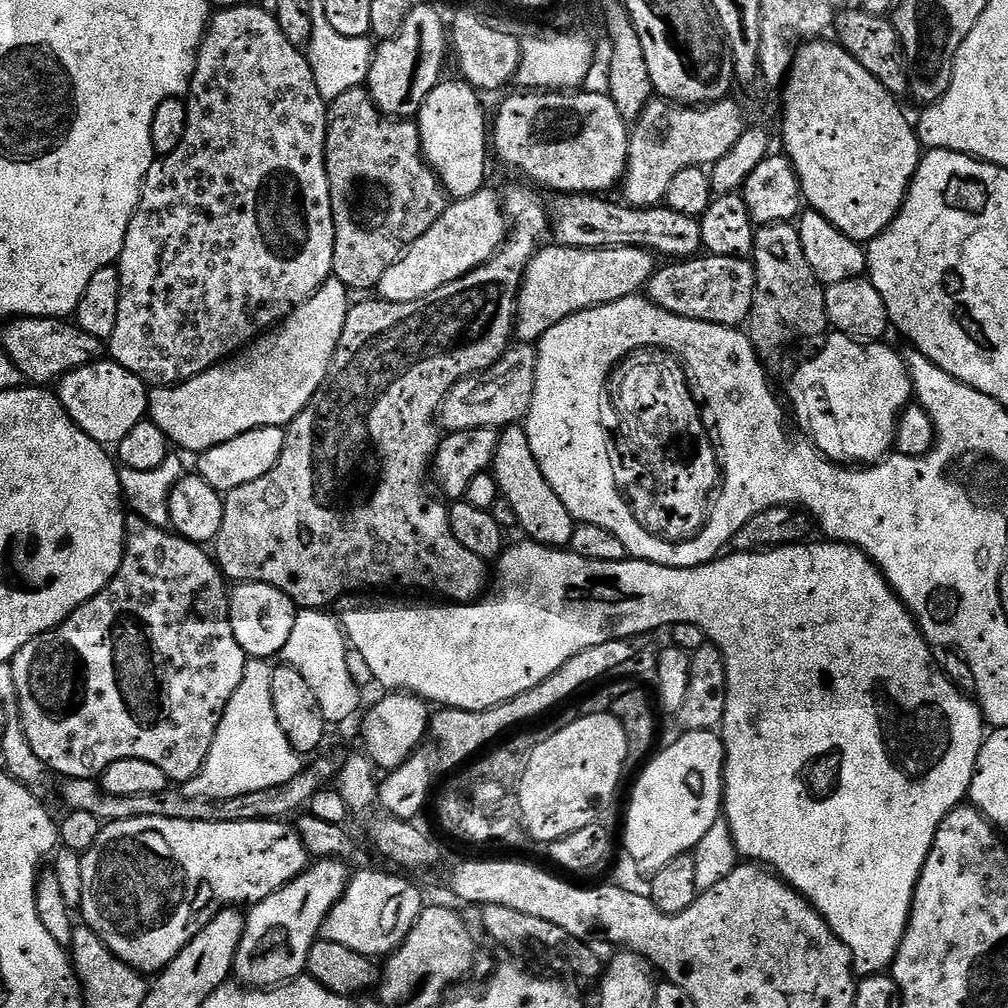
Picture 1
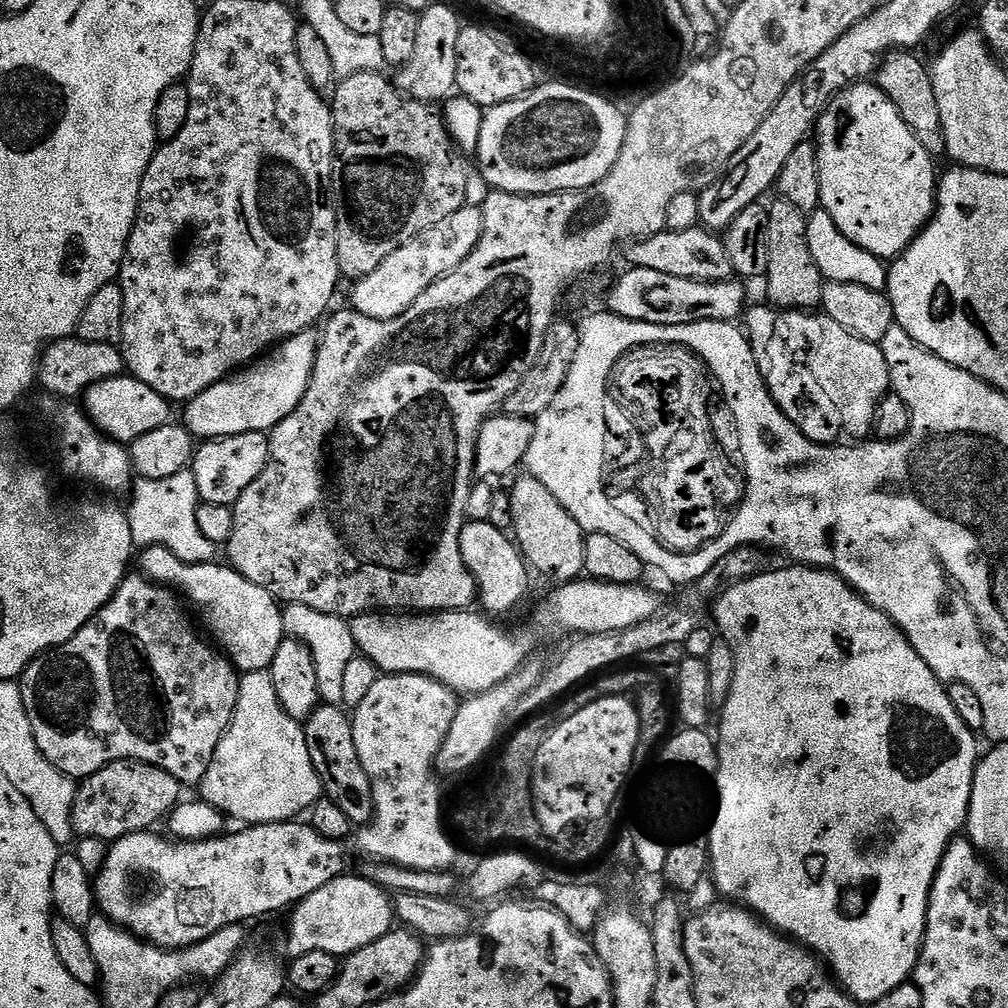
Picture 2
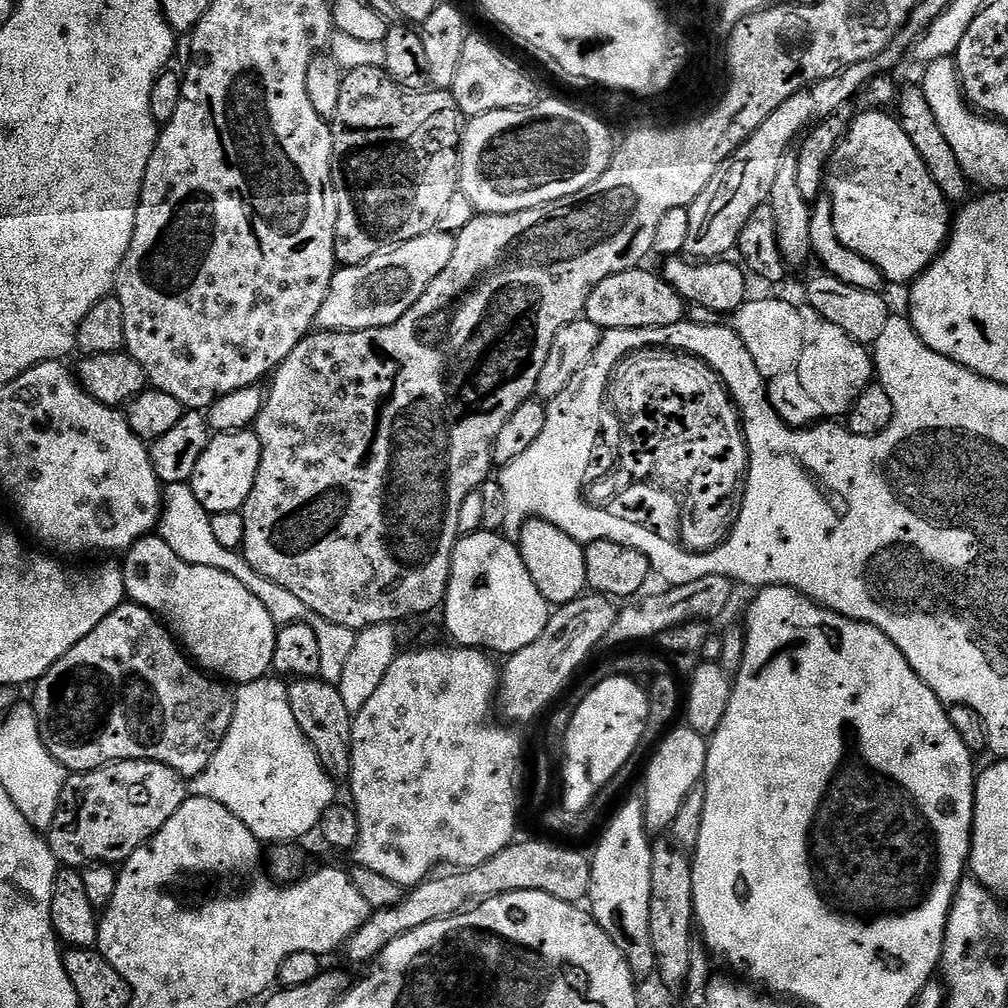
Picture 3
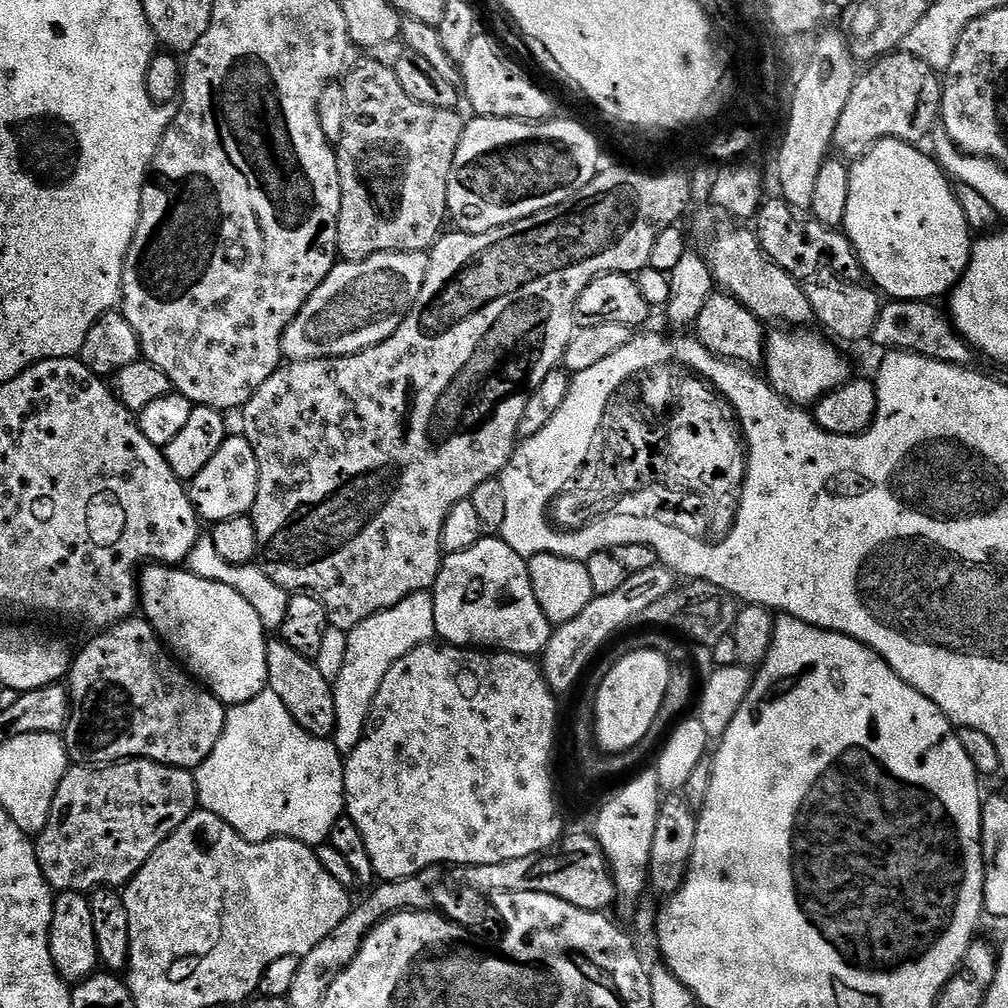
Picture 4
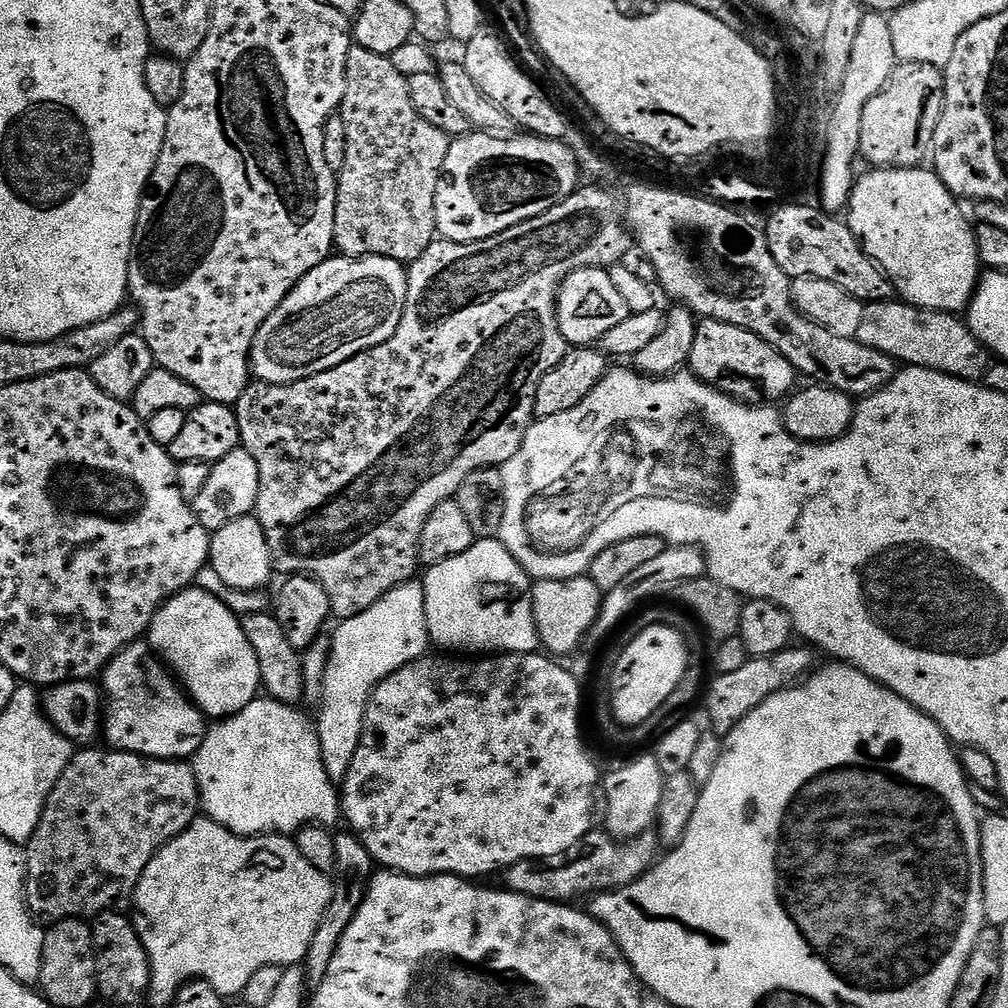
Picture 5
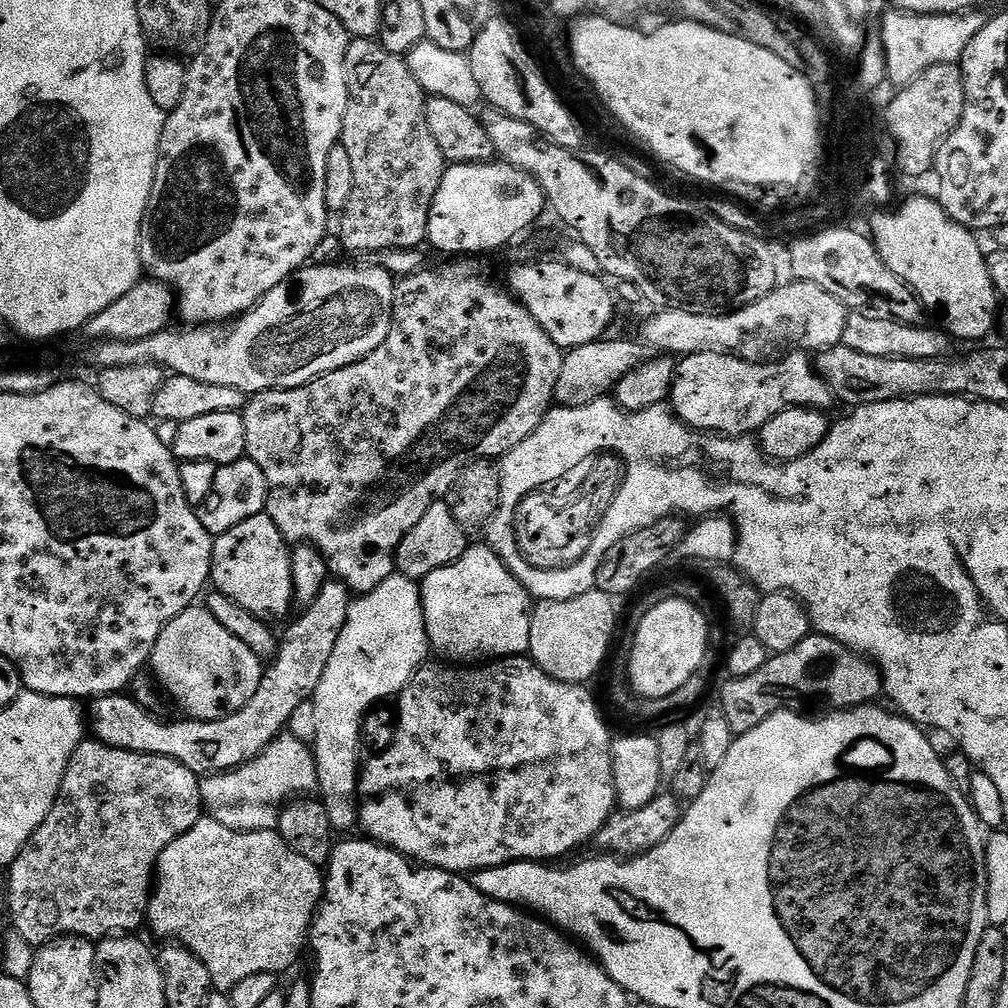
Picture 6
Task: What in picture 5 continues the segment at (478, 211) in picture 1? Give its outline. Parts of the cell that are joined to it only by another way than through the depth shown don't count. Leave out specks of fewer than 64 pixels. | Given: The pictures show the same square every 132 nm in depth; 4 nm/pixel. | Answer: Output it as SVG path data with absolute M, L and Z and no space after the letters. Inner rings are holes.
M337 255L335 258L322 261L318 266L314 266L314 270L310 270L310 274L306 274L306 278L302 278L296 283L294 290L290 290L290 294L286 294L286 298L282 298L282 306L278 306L278 310L274 310L274 314L270 314L270 318L266 318L266 322L262 322L262 330L258 330L252 347L253 377L261 384L298 382L310 378L314 374L322 374L326 370L354 358L358 353L366 351L367 348L373 348L386 342L392 337L394 330L398 330L398 322L402 322L402 310L406 306L407 293L408 269L405 265L399 264L397 260L382 258L381 256L364 256L360 260L349 260L347 256Z

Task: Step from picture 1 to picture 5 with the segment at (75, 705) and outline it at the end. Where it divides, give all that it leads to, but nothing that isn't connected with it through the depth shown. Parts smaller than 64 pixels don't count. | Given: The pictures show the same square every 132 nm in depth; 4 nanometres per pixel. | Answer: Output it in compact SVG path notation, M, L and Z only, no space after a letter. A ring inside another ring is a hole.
M147 642L127 644L112 661L104 667L102 673L102 692L114 703L103 709L102 736L108 739L107 747L122 752L137 752L154 760L187 761L195 757L202 746L204 735L208 733L210 724L203 712L192 703L187 692L178 683L175 675L166 667L163 660L152 650Z

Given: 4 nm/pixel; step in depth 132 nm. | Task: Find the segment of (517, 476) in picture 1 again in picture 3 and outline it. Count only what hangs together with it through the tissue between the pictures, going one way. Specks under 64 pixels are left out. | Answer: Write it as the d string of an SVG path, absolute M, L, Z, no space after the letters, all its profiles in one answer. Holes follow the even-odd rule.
M528 520L519 530L518 547L522 562L526 562L526 570L530 570L530 578L534 578L534 586L538 586L542 598L546 598L549 605L569 604L579 596L585 595L588 583L584 545L558 530L558 526L545 520Z

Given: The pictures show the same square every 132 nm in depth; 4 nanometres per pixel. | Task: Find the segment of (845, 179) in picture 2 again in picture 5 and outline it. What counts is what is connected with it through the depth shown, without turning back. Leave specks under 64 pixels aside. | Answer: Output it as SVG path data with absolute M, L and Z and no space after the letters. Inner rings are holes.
M927 167L872 168L865 176L863 173L852 187L852 197L846 209L846 223L860 240L864 253L896 287L896 296L903 303L935 312L960 314L971 304L982 275L976 233L965 209L963 212L960 207L961 201L952 195L935 171Z

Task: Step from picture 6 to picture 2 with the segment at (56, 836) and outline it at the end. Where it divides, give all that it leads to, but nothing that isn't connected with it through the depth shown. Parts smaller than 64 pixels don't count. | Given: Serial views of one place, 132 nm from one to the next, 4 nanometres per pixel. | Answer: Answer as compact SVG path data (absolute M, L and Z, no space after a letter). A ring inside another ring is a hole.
M119 760L113 764L107 764L102 770L87 777L77 787L74 798L74 810L72 811L72 825L76 836L83 838L98 838L99 840L121 840L135 832L147 832L155 829L156 823L163 821L171 813L177 804L181 803L182 786L166 770L162 770L153 764L143 764L137 760Z

